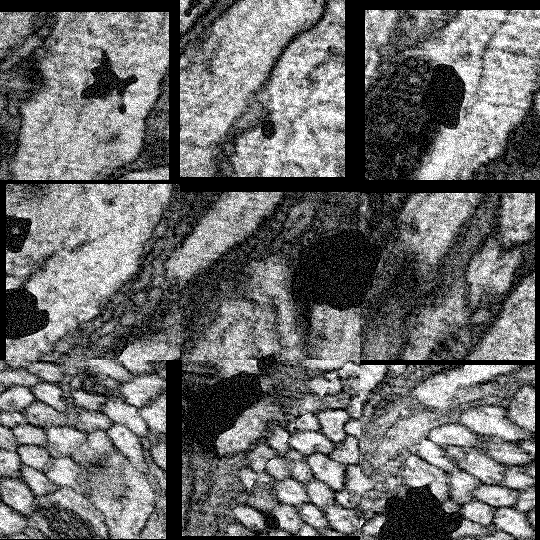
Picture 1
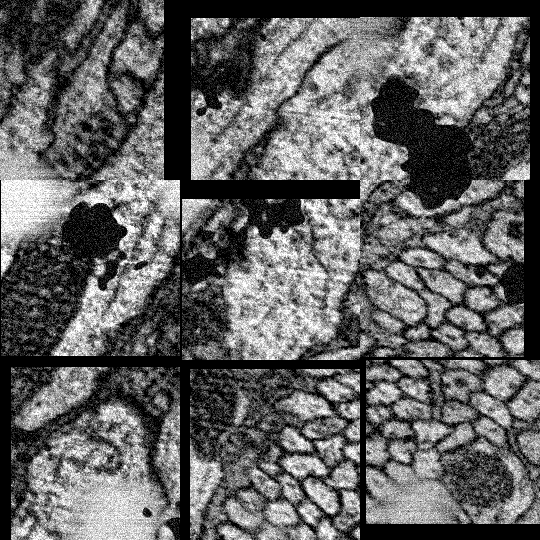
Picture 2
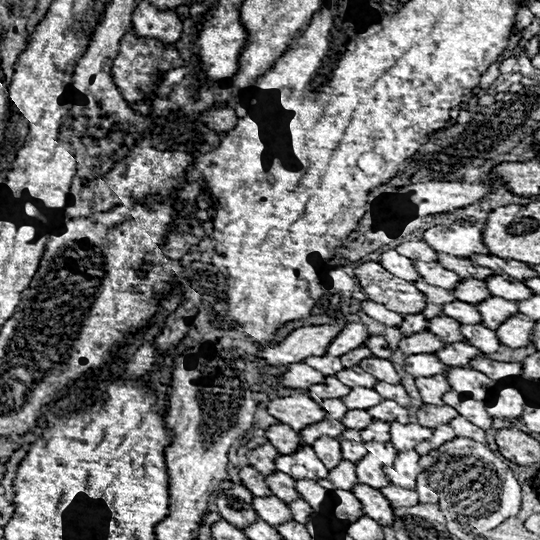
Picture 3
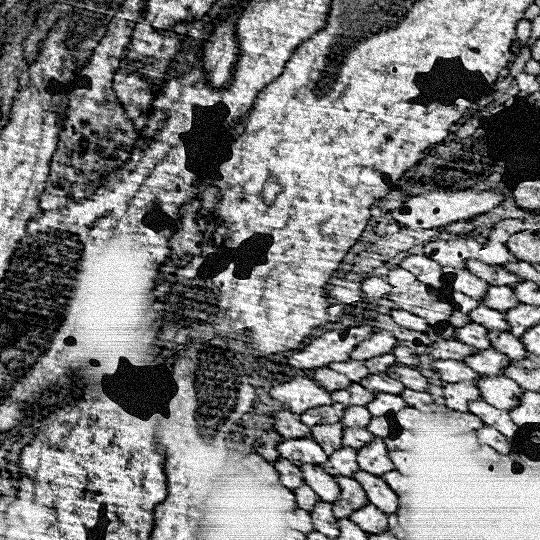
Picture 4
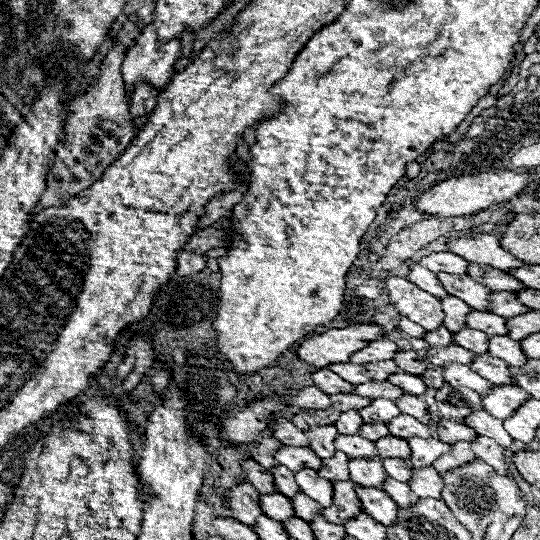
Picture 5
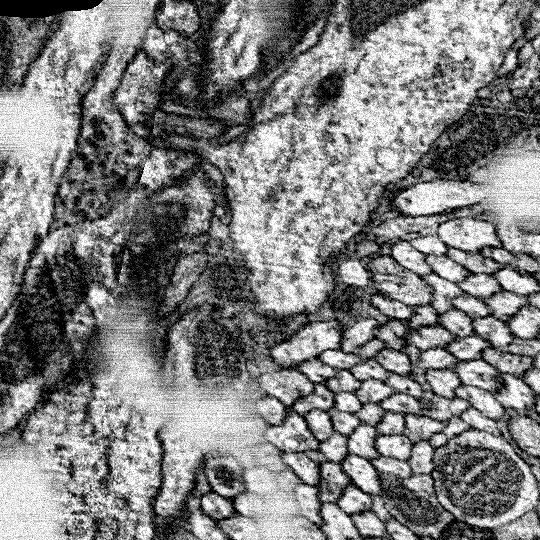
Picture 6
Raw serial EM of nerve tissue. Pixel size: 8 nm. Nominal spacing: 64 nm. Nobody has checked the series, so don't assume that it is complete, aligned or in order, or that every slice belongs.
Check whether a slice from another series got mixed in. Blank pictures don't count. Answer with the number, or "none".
none

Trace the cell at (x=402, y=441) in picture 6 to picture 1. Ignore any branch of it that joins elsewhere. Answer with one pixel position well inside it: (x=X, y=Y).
(x=39, y=458)

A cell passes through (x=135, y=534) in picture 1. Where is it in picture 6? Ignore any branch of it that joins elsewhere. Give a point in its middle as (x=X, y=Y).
(x=477, y=478)

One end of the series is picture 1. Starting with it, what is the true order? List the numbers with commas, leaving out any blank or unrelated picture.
1, 5, 2, 4, 3, 6

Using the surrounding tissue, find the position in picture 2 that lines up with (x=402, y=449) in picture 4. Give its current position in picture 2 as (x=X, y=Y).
(x=397, y=437)

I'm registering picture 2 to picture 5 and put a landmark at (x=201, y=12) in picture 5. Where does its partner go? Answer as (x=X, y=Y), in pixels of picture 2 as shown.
(x=212, y=30)

